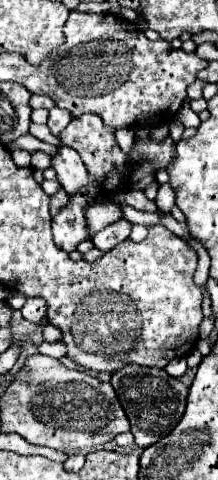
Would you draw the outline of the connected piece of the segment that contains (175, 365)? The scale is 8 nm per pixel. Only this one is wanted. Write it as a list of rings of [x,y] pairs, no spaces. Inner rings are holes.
[[[173,358],[173,360],[165,366],[165,372],[169,372],[169,374],[171,374],[171,376],[175,376],[175,378],[183,376],[183,374],[185,374],[185,370],[187,370],[185,358]]]

